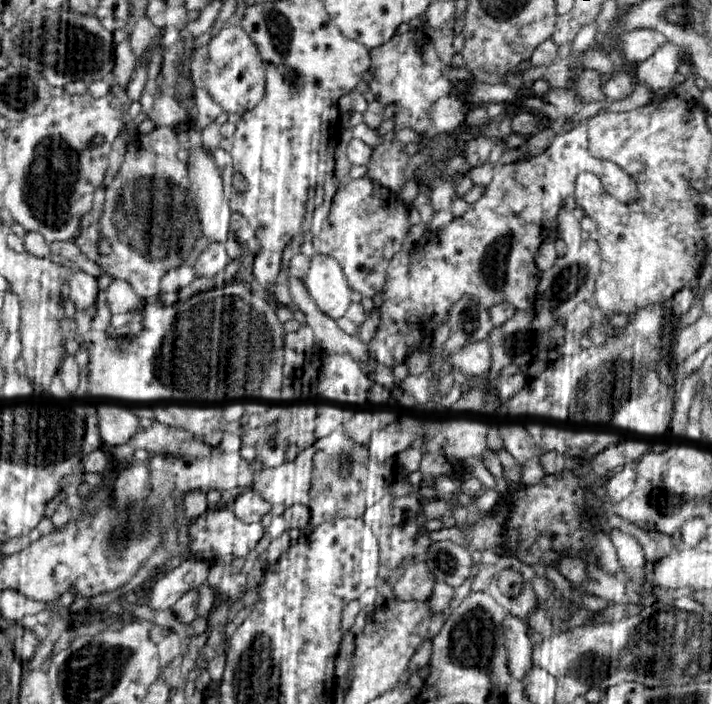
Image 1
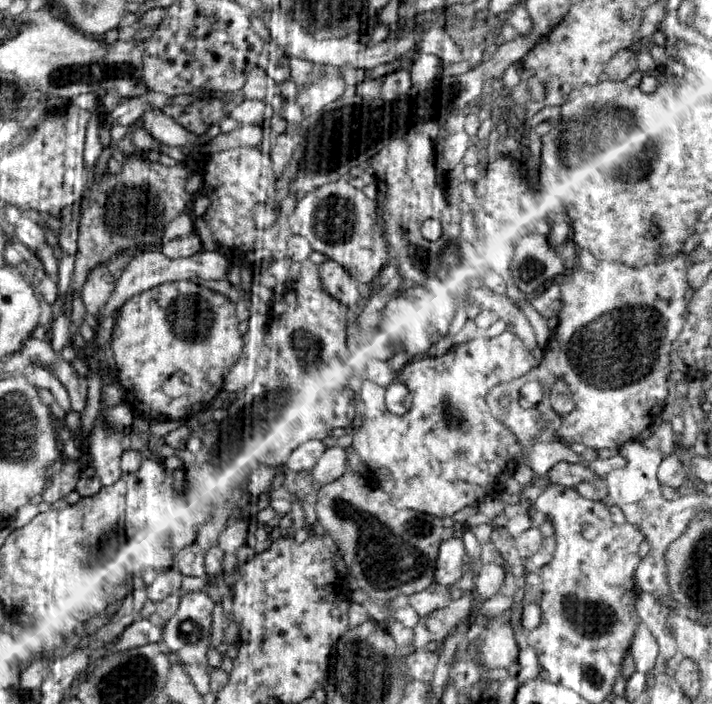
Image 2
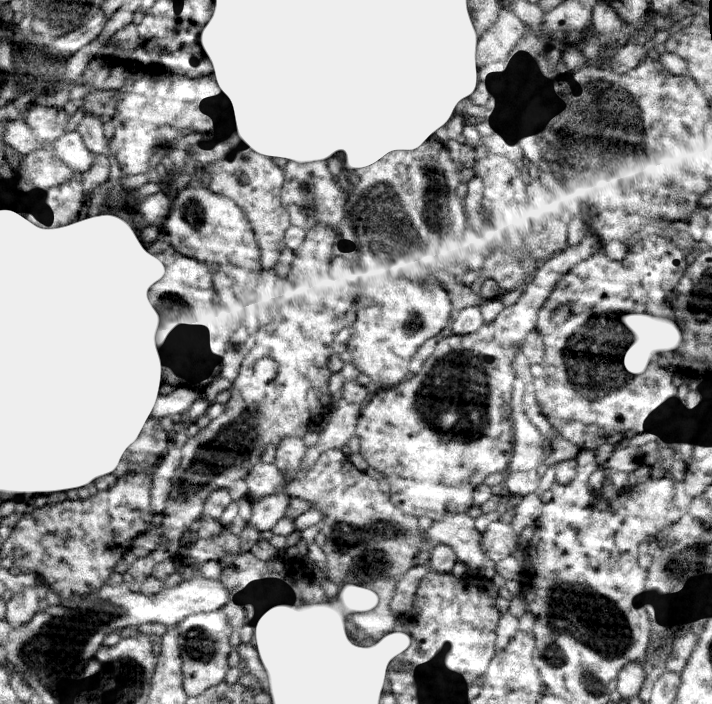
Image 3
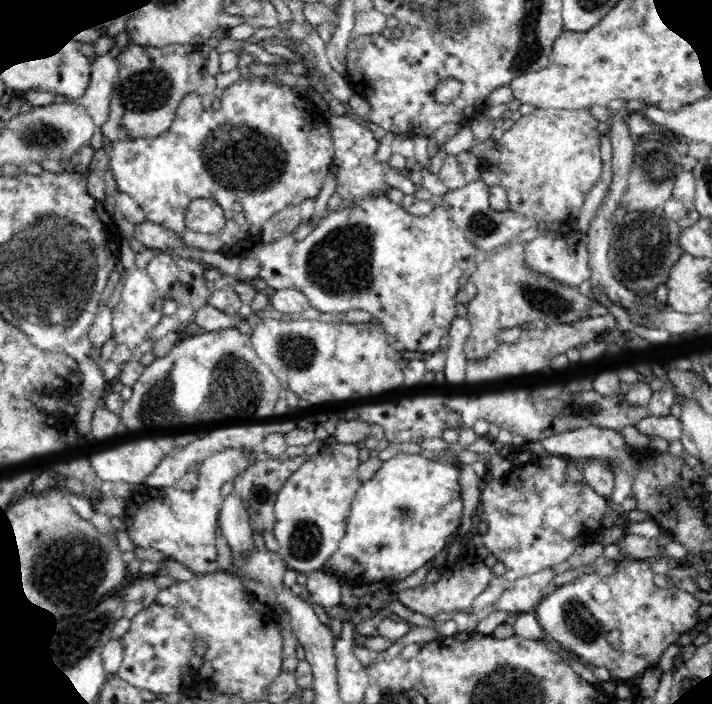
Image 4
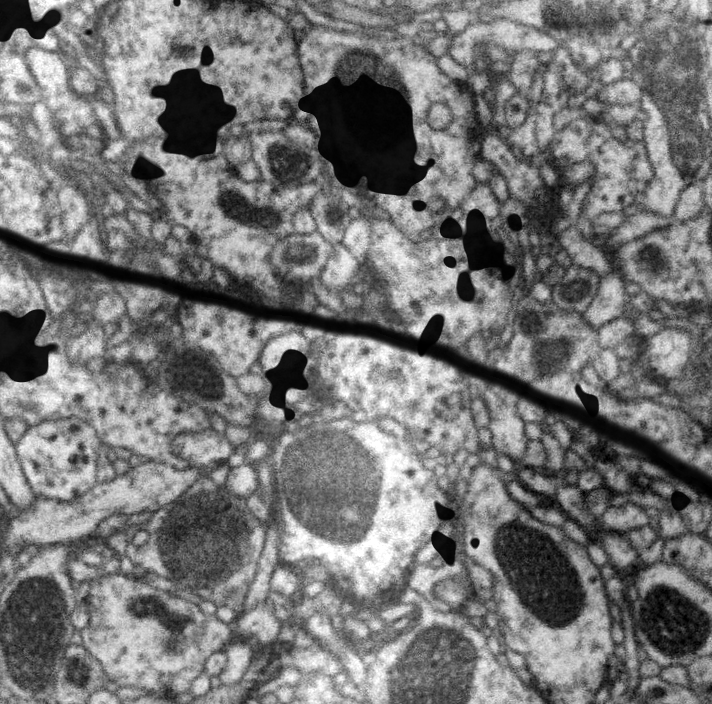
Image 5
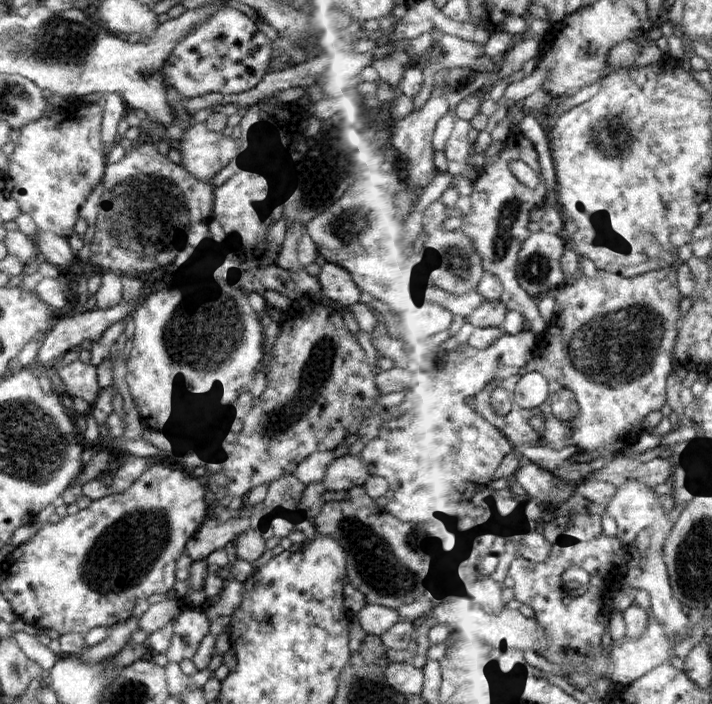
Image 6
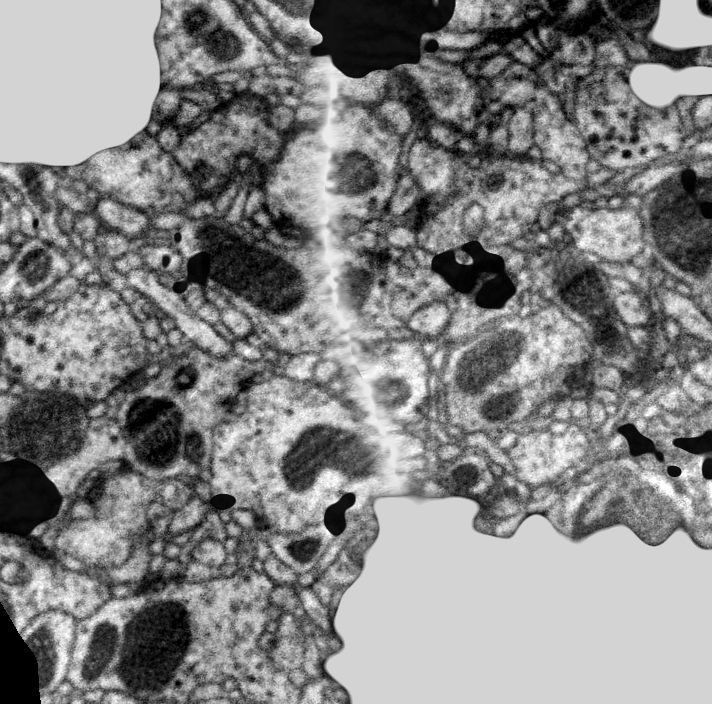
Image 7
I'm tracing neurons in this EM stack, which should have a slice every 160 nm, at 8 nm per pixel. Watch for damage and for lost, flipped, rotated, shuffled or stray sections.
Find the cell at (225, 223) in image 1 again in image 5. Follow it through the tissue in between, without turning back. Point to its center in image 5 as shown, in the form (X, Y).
(147, 488)

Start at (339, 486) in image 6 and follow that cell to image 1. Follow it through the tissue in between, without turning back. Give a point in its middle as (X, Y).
(393, 439)

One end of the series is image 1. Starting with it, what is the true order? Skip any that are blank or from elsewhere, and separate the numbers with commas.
1, 5, 6, 2, 7, 3, 4

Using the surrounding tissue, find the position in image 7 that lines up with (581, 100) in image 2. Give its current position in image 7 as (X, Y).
(663, 504)

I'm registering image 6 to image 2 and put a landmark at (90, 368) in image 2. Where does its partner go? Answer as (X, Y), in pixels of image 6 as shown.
(99, 371)

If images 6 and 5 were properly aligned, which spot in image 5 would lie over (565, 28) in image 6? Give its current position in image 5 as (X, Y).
(47, 138)

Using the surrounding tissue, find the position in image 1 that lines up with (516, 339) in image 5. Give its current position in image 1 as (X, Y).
(397, 502)

